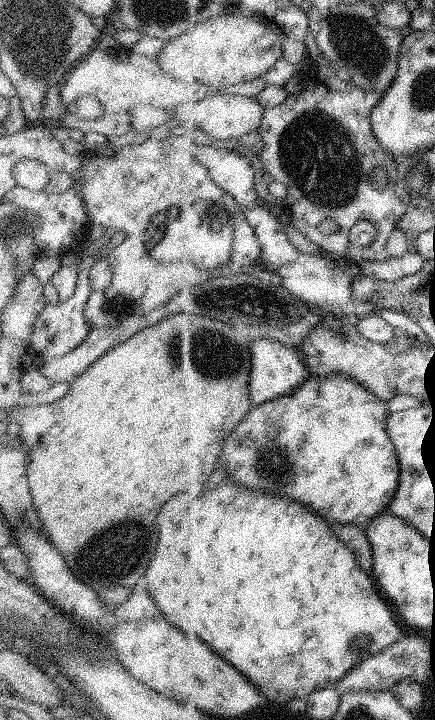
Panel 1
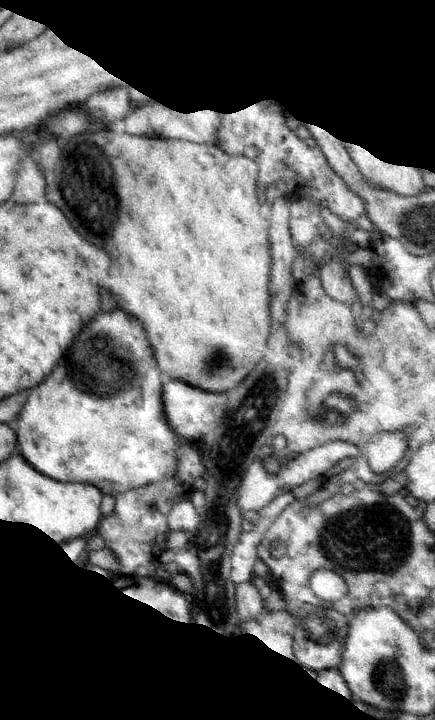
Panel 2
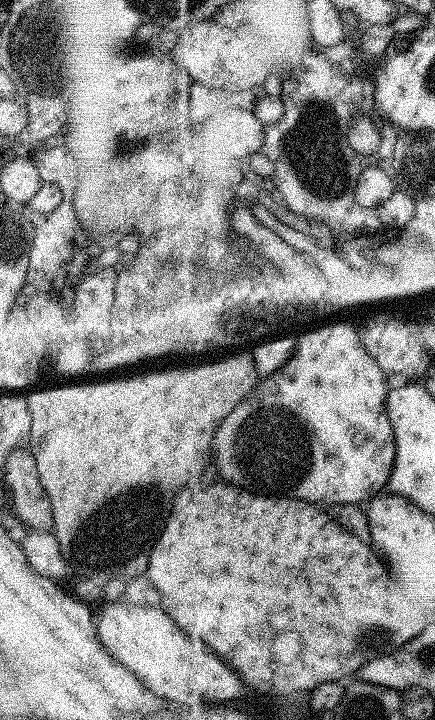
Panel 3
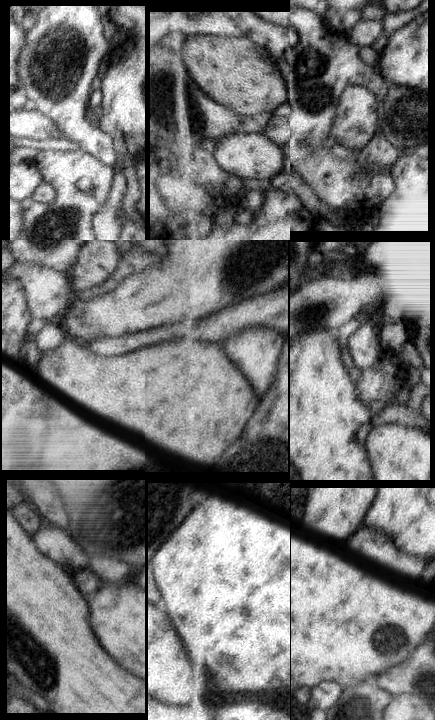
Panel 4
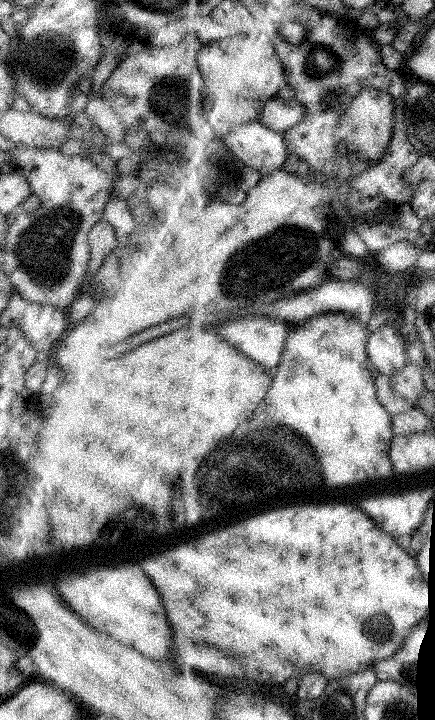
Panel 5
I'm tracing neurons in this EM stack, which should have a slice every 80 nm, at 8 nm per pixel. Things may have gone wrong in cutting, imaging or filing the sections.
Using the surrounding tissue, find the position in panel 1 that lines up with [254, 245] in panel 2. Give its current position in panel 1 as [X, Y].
[102, 374]

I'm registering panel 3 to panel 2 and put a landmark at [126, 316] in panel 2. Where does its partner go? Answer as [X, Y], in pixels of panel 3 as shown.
[219, 444]

